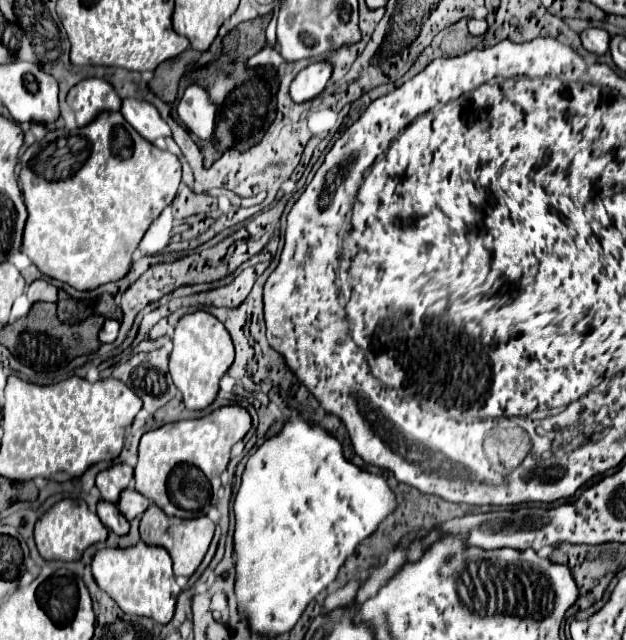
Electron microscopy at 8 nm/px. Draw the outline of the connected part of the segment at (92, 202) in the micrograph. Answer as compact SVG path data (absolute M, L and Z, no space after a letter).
M103 112L83 128L53 130L45 140L31 144L19 162L23 166L19 180L29 212L21 250L41 274L67 282L75 290L95 290L101 284L121 280L129 272L131 256L143 234L173 202L181 182L177 156L143 140L119 112Z

